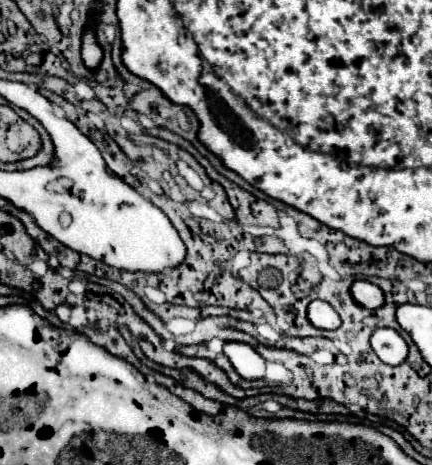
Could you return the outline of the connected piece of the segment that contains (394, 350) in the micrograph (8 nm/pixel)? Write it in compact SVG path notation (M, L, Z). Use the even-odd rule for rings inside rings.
M377 328L371 336L371 348L379 356L379 360L389 366L399 366L409 356L407 342L393 328Z

